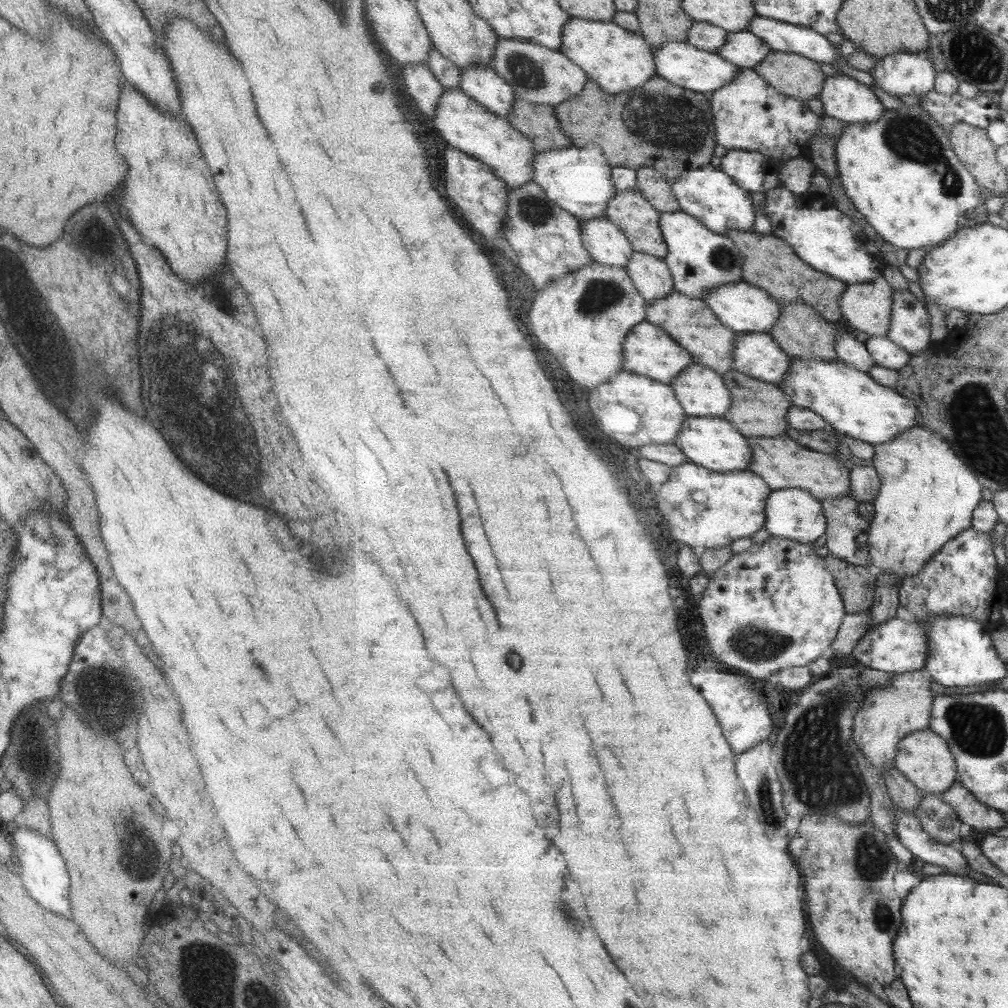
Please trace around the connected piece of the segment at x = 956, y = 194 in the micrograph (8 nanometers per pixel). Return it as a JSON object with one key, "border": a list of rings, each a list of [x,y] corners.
{"border":[[[921,105],[901,106],[899,110],[887,110],[882,119],[870,123],[848,123],[846,130],[843,131],[841,138],[836,142],[836,157],[838,162],[838,176],[840,182],[848,195],[848,198],[854,203],[856,209],[864,216],[867,222],[876,229],[876,231],[895,248],[901,250],[913,250],[931,246],[939,248],[941,244],[945,244],[946,240],[953,236],[957,230],[959,220],[968,212],[977,208],[983,200],[981,193],[981,185],[976,178],[971,174],[970,169],[959,160],[957,153],[953,150],[950,141],[950,133],[942,124],[929,116]]]}

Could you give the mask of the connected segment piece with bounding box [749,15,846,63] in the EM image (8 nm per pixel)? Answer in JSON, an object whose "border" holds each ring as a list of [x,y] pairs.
{"border":[[[757,15],[749,23],[749,31],[762,38],[773,51],[797,53],[820,63],[846,62],[846,57],[837,56],[839,48],[827,36],[811,28]]]}

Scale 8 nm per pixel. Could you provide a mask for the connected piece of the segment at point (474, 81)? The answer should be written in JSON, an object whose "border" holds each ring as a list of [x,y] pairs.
{"border":[[[472,64],[462,70],[460,87],[463,92],[483,104],[489,112],[505,117],[515,106],[516,92],[493,67]]]}

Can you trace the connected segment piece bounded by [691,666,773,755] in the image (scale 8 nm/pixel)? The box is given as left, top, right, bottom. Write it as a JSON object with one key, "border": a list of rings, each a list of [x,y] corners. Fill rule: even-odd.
{"border":[[[699,666],[691,680],[693,680],[695,688],[699,688],[703,692],[703,696],[707,696],[711,708],[715,708],[714,711],[719,716],[724,735],[734,748],[735,754],[749,751],[762,740],[771,739],[769,734],[773,732],[773,718],[771,718],[769,706],[765,700],[761,700],[761,696],[753,694],[753,690],[749,688],[750,682],[747,680],[746,674],[732,674]]]}

